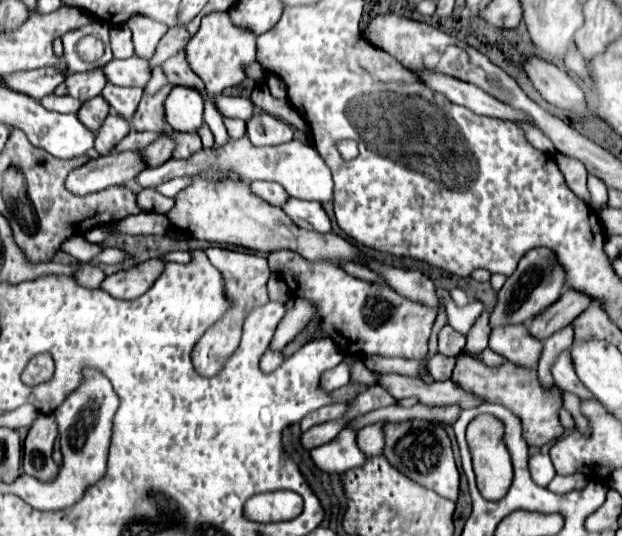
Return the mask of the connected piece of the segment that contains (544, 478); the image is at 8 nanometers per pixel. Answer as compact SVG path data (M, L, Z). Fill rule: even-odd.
M534 454L530 458L530 474L538 486L546 488L552 482L552 478L556 476L550 456L548 454Z

